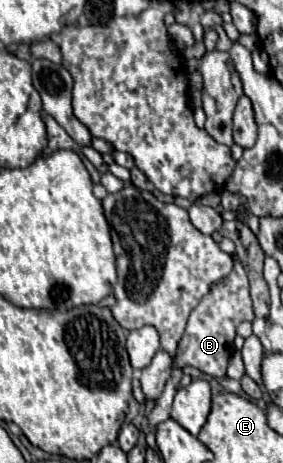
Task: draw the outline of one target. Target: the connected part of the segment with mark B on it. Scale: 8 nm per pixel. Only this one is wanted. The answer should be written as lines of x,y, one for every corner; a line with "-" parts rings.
240,262
234,264
232,272
228,278
222,278
212,286
208,296
204,296
198,306
190,312
186,332
178,344
176,356
174,356
174,366
184,368
184,366
194,366
202,370
204,374
210,374
214,378
224,378
226,376
226,364
232,354
232,342
236,336
236,326
244,320
252,322
254,310
252,310
252,300
248,292
248,276
242,268

